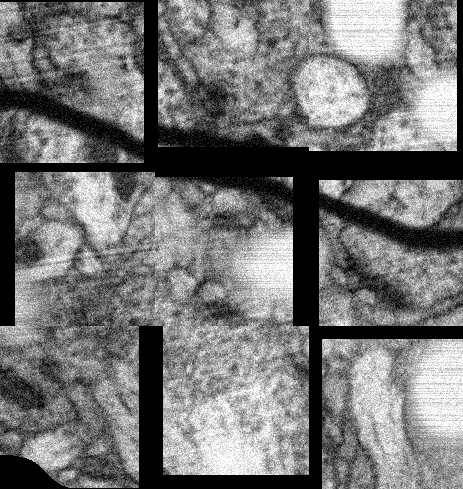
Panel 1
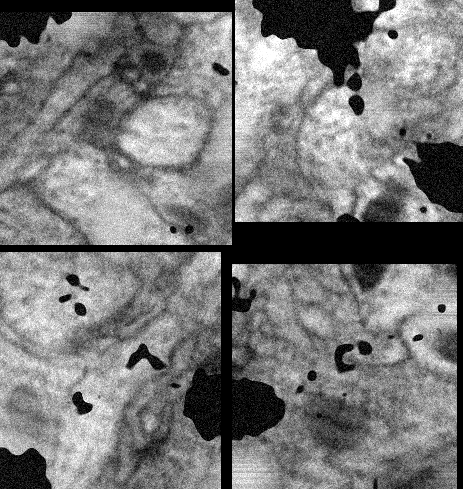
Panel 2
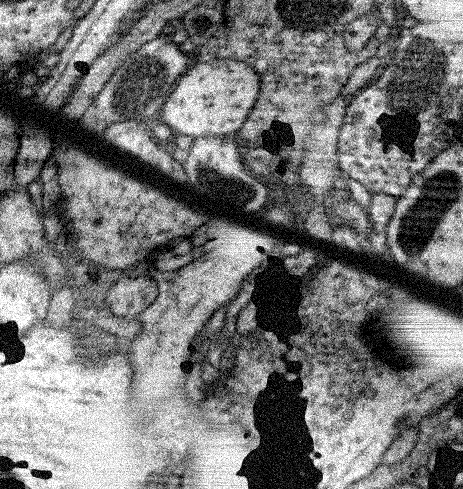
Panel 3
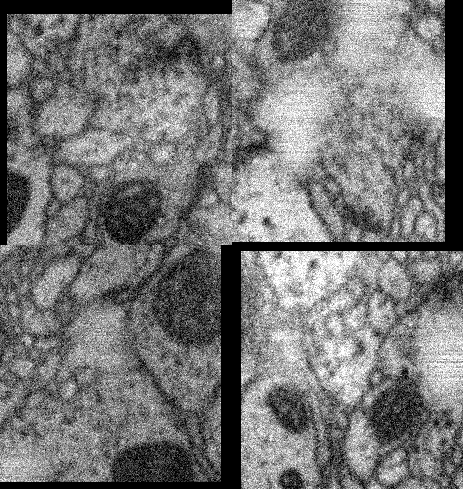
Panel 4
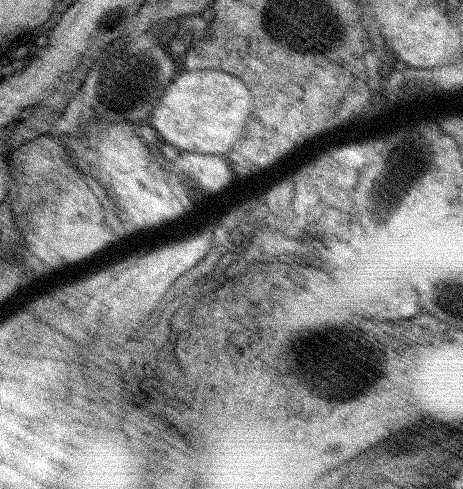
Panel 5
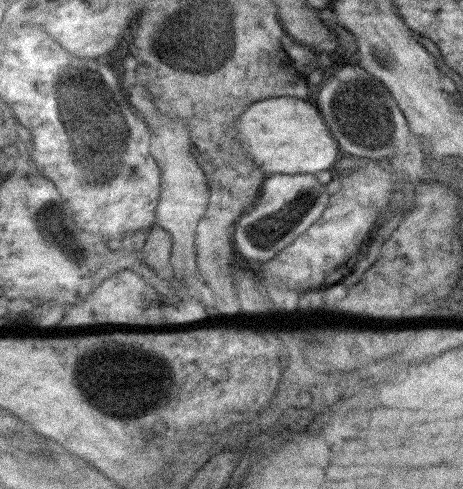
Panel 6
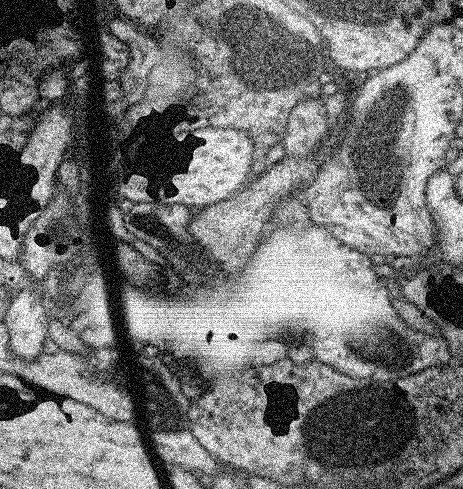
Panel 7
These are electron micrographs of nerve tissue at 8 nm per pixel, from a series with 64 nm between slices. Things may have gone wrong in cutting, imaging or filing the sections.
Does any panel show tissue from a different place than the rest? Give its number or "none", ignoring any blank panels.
4

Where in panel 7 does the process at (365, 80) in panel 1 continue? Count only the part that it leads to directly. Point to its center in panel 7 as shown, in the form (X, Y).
(198, 167)

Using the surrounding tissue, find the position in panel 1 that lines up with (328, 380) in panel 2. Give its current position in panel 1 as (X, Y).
(149, 301)

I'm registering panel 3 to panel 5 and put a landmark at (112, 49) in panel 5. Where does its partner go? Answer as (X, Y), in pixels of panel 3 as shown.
(125, 55)

